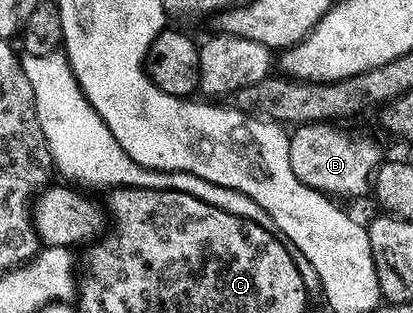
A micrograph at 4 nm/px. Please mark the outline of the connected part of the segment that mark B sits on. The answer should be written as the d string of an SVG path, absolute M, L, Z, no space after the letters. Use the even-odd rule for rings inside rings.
M311 122L308 126L298 126L289 135L289 159L291 160L291 172L304 186L310 186L313 190L319 190L326 196L333 194L357 194L372 179L374 170L381 165L383 155L381 150L373 142L356 142L349 134L336 130L336 125L323 122Z

